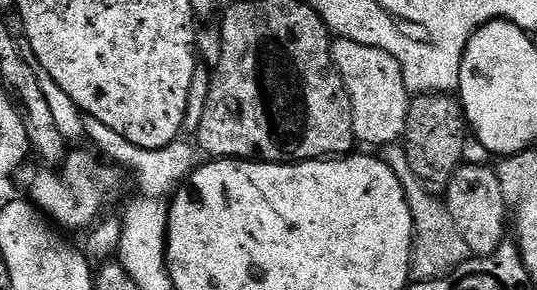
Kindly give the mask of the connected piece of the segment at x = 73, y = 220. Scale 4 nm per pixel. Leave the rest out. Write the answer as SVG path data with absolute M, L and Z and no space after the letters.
M72 150L61 164L63 175L58 175L55 172L58 170L55 169L43 169L47 171L39 171L32 177L30 202L60 228L68 227L71 231L79 231L82 227L94 228L104 214L103 206L107 203L107 195L113 194L119 187L120 168L107 166L109 167L98 167L85 152Z

